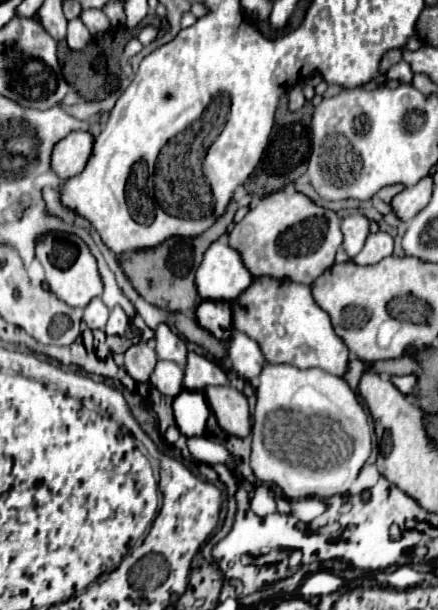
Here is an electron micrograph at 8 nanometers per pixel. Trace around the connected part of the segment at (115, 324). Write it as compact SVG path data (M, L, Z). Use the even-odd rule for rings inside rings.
M115 306L111 310L111 316L109 316L109 322L107 322L105 332L111 334L111 336L121 336L127 328L129 328L129 318L125 316L125 312L123 312L121 306Z

